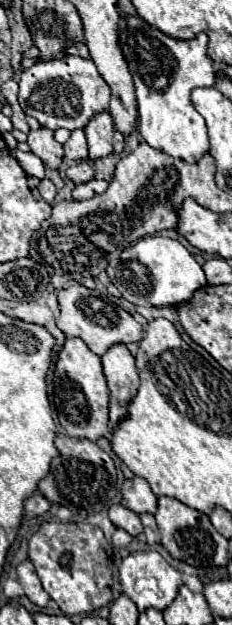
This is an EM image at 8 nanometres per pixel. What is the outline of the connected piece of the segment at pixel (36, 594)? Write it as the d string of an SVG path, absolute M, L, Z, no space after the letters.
M28 559L18 565L18 581L20 581L20 585L24 587L26 597L28 597L34 605L38 605L38 607L46 607L46 605L48 605L50 597L48 597L48 593L42 589L42 583L40 583L36 571L34 571L34 565L32 565Z

